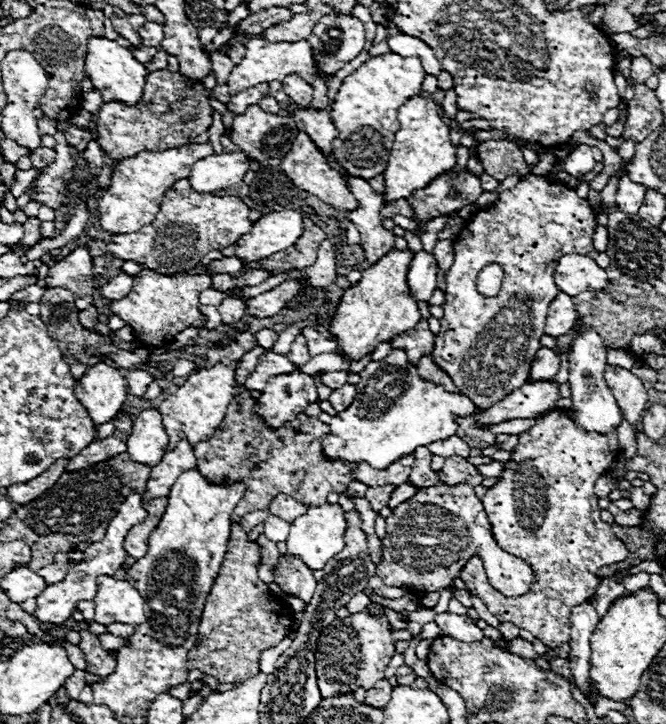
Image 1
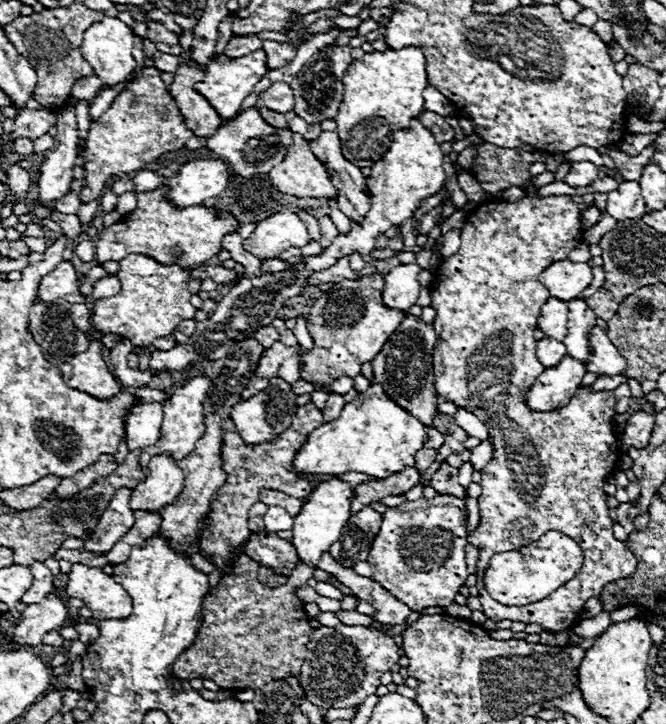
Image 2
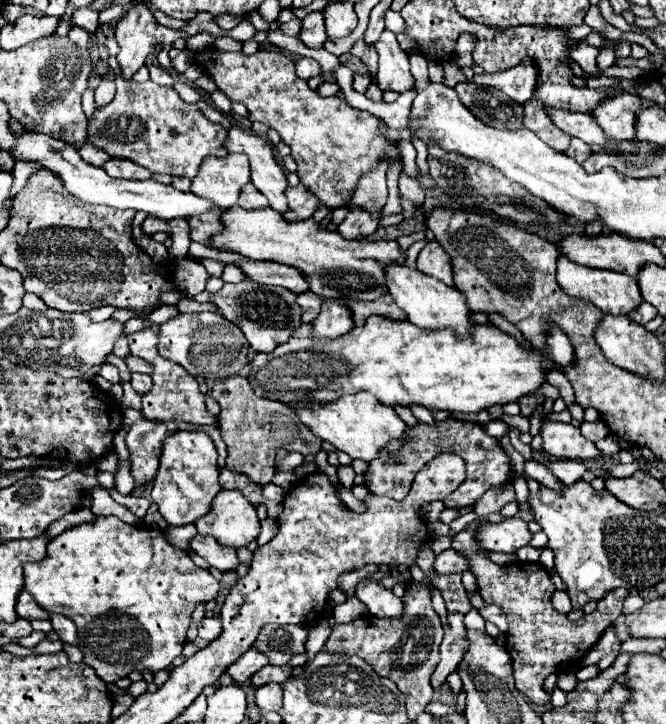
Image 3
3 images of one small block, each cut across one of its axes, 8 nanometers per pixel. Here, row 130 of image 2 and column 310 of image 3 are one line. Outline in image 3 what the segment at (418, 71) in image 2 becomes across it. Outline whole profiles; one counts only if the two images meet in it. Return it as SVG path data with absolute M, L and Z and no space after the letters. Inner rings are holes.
M370 316L362 328L352 328L348 334L336 340L312 340L312 338L290 338L276 352L256 354L250 362L250 384L256 396L276 398L284 404L292 400L300 400L306 394L312 394L316 400L328 402L340 398L344 394L356 394L366 390L376 396L386 406L402 404L422 404L430 410L460 410L460 412L480 412L488 410L494 404L516 402L520 396L528 396L532 390L540 388L546 382L546 372L566 368L572 364L574 348L568 336L552 324L546 332L546 348L522 348L520 342L502 332L492 324L476 324L472 328L472 336L468 340L460 340L456 332L444 330L420 330L408 320L390 320L382 316Z

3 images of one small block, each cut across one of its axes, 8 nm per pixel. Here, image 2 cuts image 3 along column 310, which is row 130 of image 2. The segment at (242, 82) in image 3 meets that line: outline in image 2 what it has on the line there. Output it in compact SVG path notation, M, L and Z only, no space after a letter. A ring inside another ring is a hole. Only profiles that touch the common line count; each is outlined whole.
M142 68L136 80L132 80L130 86L126 86L120 96L116 96L110 108L90 124L84 146L86 186L80 192L80 200L88 202L100 198L106 184L112 180L112 174L138 172L142 170L142 164L152 164L162 154L184 148L192 136L194 132L186 128L184 116L160 78L160 70Z

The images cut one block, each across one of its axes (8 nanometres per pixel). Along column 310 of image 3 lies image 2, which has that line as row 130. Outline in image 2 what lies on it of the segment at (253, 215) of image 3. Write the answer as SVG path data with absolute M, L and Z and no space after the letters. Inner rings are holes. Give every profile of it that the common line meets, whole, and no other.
M248 108L238 118L230 120L226 126L222 126L216 136L208 140L208 148L216 152L220 158L228 160L232 170L240 176L252 176L252 174L268 174L276 164L284 160L286 148L292 144L292 130L288 128L274 128L264 118L256 108Z

